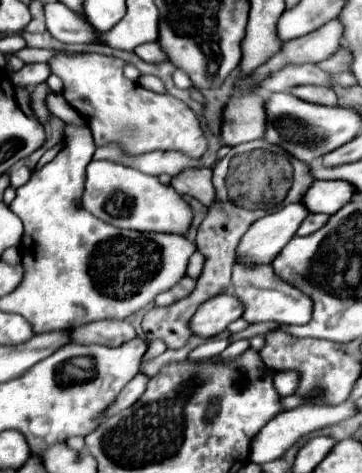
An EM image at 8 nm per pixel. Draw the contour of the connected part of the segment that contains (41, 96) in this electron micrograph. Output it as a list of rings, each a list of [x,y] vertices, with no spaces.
[[[43,82],[35,87],[32,95],[32,109],[34,111],[34,116],[37,117],[37,120],[45,127],[48,126],[50,116],[50,112],[45,103],[47,91],[48,85],[46,82]]]

